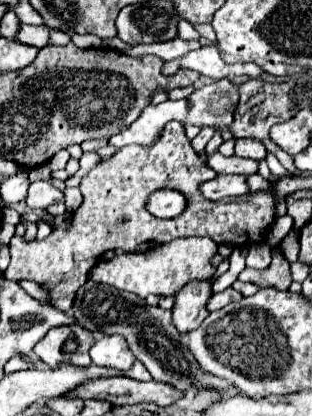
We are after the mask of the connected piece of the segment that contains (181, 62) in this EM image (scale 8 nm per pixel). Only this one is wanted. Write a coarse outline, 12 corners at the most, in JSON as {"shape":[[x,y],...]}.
{"shape":[[215,45],[163,65],[163,75],[193,69],[211,79],[261,77],[255,63],[225,63]]}

